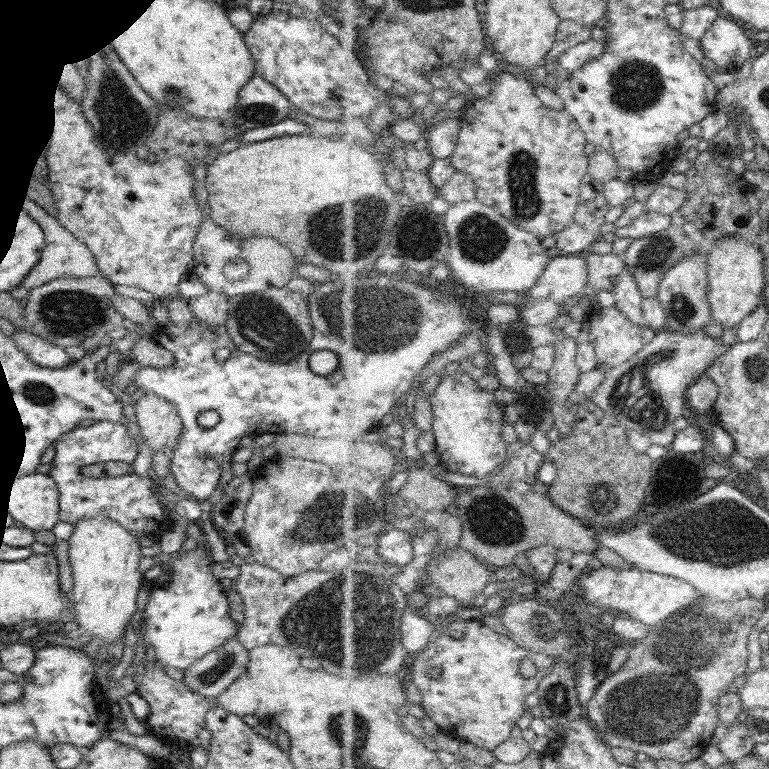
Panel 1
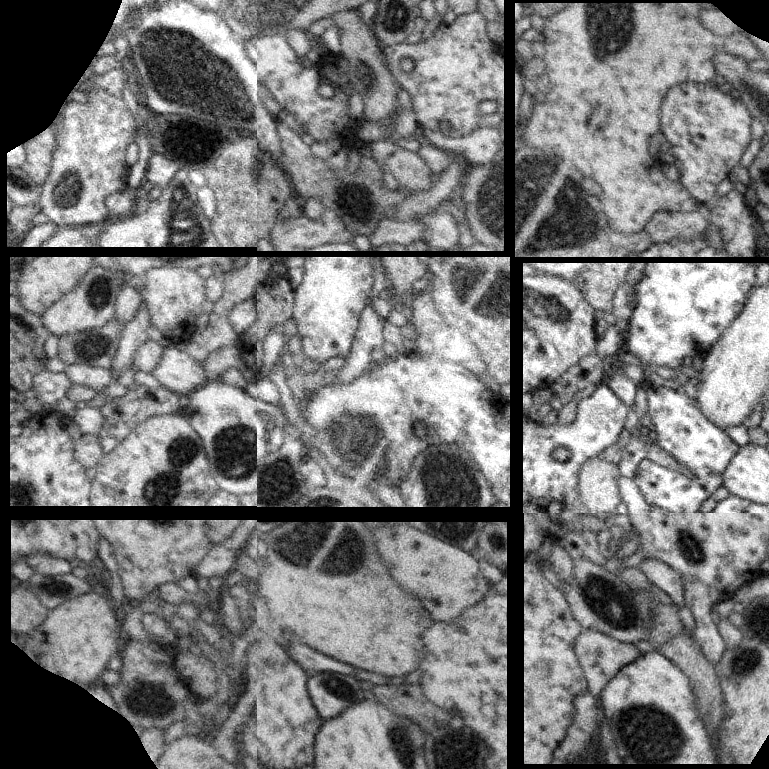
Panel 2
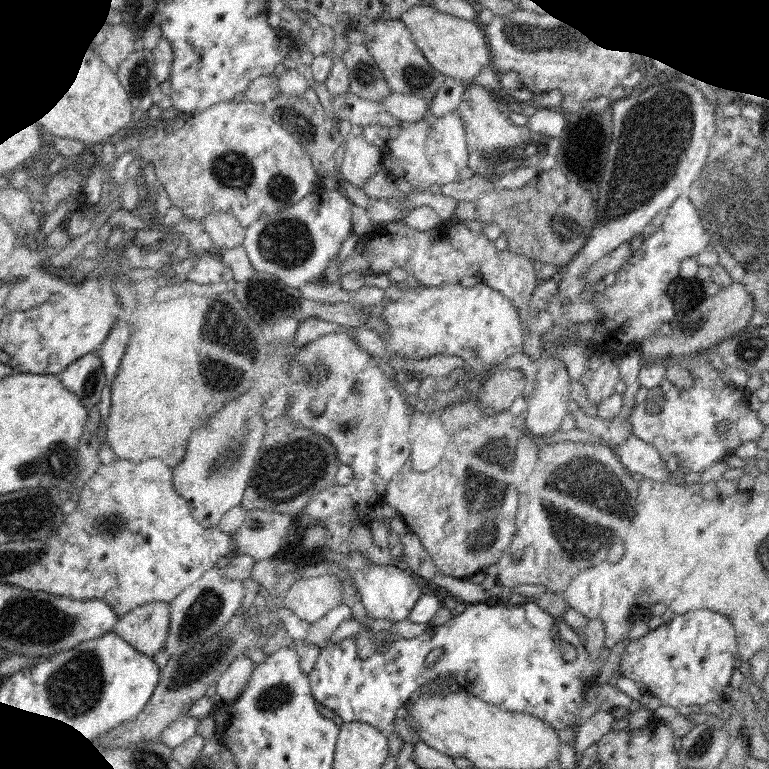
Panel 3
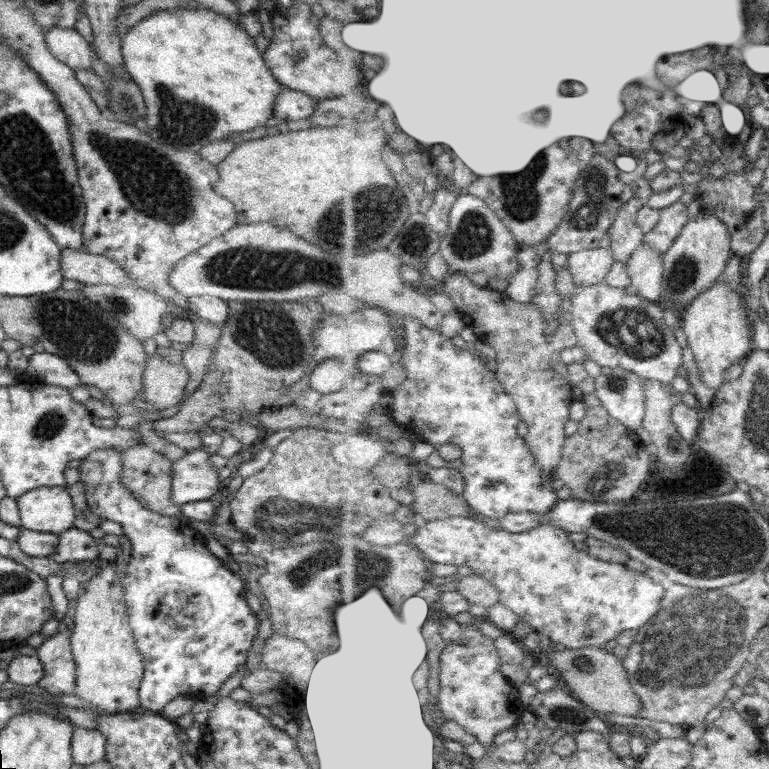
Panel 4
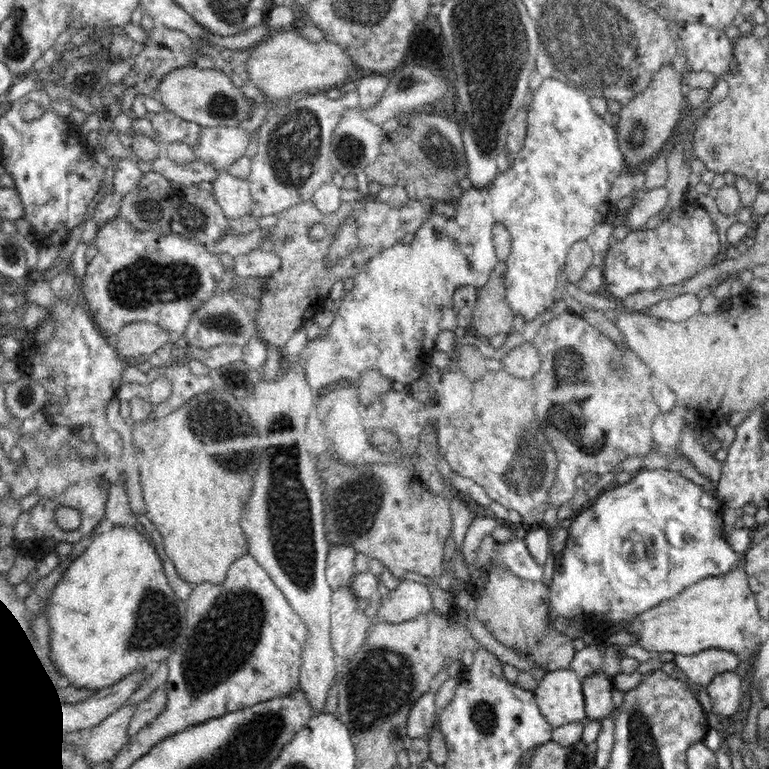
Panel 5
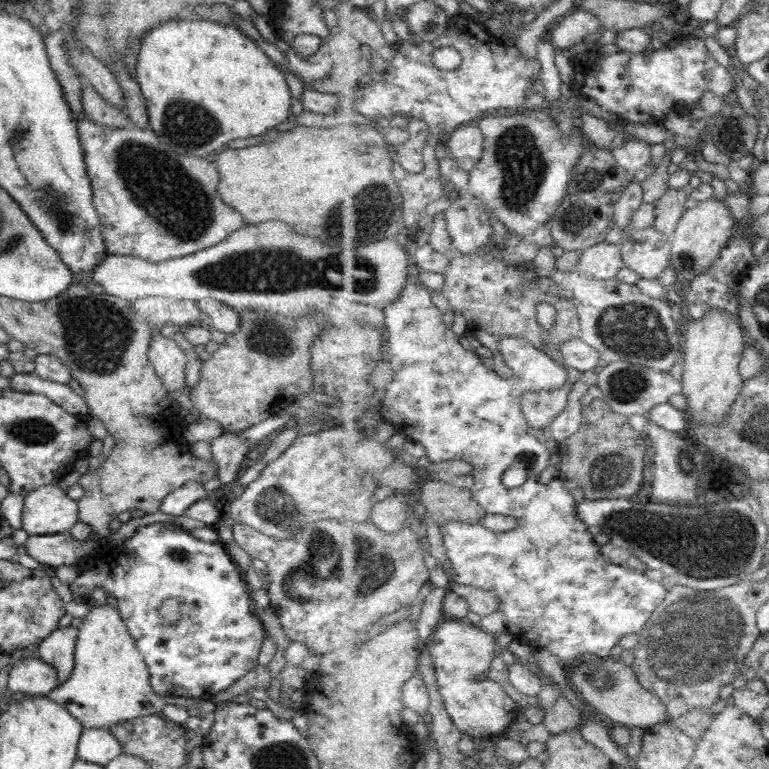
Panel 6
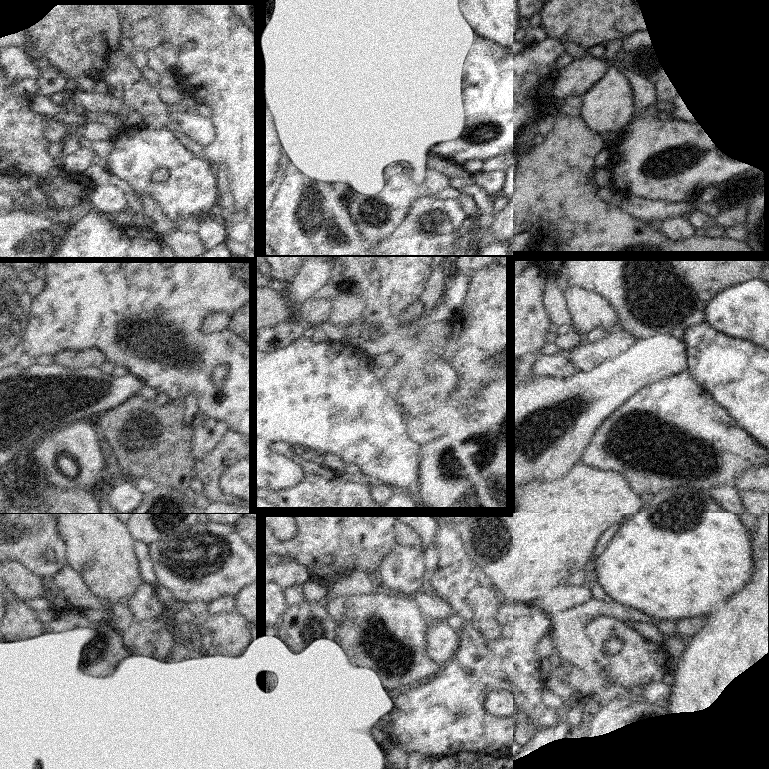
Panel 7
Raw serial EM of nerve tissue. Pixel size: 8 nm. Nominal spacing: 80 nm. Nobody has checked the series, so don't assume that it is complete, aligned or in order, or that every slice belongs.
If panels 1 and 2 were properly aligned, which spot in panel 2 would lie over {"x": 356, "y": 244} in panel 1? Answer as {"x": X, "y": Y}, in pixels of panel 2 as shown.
{"x": 328, "y": 528}

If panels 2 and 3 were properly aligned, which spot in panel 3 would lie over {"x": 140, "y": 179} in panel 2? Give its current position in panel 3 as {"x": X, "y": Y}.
{"x": 540, "y": 107}

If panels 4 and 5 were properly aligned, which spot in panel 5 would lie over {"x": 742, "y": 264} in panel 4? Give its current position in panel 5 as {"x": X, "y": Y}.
{"x": 210, "y": 50}

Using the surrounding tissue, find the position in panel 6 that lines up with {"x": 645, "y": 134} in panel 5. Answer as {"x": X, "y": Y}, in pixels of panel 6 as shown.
{"x": 592, "y": 681}

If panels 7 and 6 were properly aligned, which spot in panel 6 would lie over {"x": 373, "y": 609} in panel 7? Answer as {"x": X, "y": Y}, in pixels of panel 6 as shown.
{"x": 510, "y": 203}

